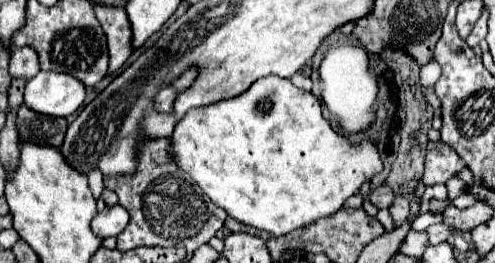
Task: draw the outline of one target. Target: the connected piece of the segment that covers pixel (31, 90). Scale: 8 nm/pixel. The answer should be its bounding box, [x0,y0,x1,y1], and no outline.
[24,72,86,116]

